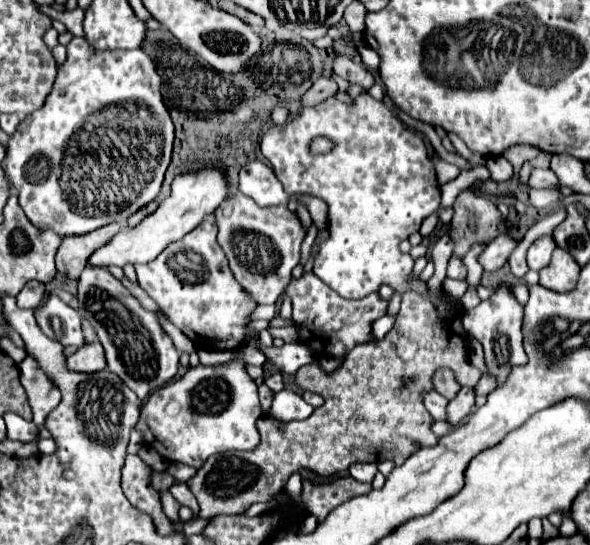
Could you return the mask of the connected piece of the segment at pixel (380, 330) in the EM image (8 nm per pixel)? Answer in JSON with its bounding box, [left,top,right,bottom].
[373,315,395,339]

